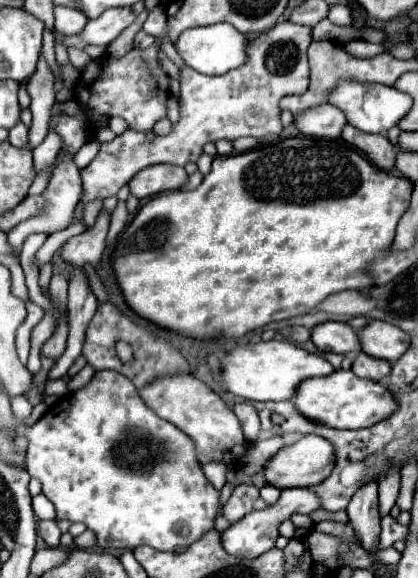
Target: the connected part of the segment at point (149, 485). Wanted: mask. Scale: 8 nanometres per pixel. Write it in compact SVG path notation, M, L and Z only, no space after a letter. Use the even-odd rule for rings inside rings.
M99 370L99 372L95 372L93 380L87 386L83 386L81 390L77 390L69 396L63 396L63 398L65 400L51 406L37 424L33 424L31 428L21 426L17 430L19 436L27 436L27 440L29 440L27 472L29 472L31 478L37 478L41 482L43 494L53 502L53 506L57 510L57 520L59 518L65 518L65 520L71 518L71 522L81 522L97 534L97 546L101 546L101 548L123 548L123 550L133 550L137 546L151 546L155 550L175 550L179 546L191 546L205 532L215 528L215 518L221 512L219 490L215 490L213 484L205 478L201 464L197 462L197 454L195 454L195 446L193 446L191 438L187 434L183 434L181 430L177 430L177 426L173 426L171 422L165 422L163 418L155 416L153 410L149 406L145 406L137 388L133 386L133 382L129 378L125 378L123 374L113 372L113 370Z

